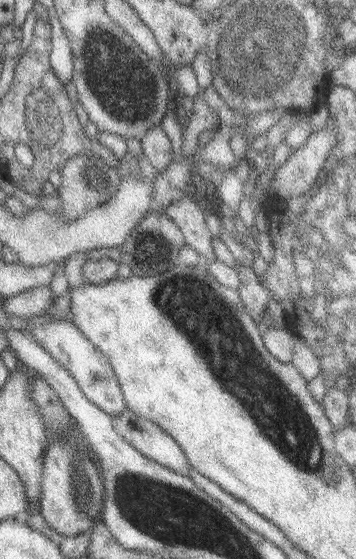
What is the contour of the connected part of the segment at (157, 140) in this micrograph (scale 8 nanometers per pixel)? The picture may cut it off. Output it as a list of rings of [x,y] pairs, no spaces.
[[[160,125],[150,128],[139,141],[145,160],[151,164],[155,173],[161,172],[170,163],[172,149]]]

